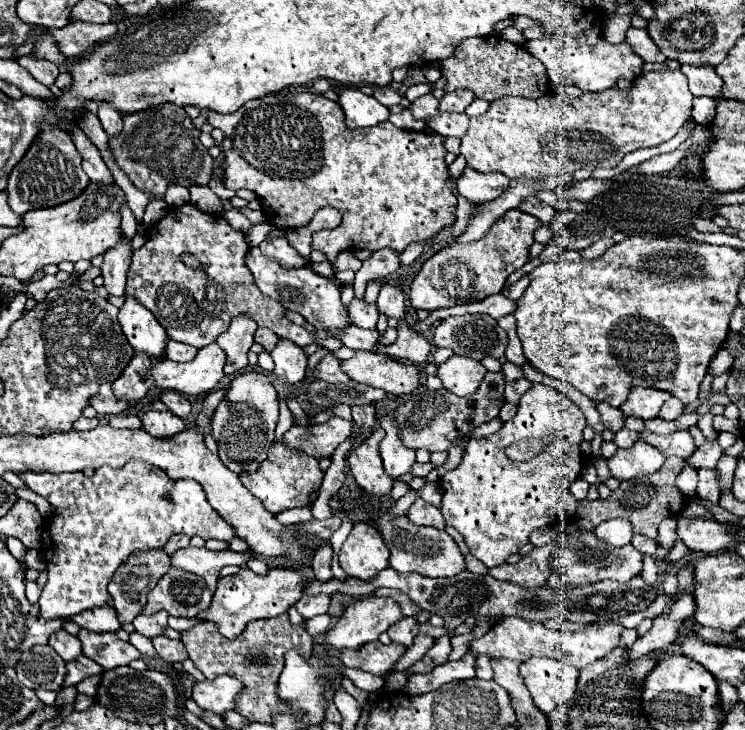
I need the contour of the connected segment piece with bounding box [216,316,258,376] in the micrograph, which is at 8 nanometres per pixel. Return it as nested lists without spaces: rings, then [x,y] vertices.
[[[236,316],[236,320],[232,320],[228,332],[220,334],[216,338],[216,342],[220,344],[220,348],[226,354],[226,364],[224,364],[224,374],[232,376],[236,372],[240,372],[242,368],[248,366],[248,350],[254,344],[254,332],[256,332],[256,322],[250,320],[248,316]]]

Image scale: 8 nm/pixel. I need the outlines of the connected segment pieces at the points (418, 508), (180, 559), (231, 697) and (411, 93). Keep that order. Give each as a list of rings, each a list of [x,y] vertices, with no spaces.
[[[418,498],[418,500],[410,506],[410,510],[408,510],[408,518],[410,518],[414,524],[434,526],[434,528],[438,528],[438,530],[444,530],[444,528],[446,528],[440,508],[436,508],[436,506],[424,502],[422,498]]]
[[[182,548],[172,556],[172,568],[182,568],[186,572],[192,572],[196,576],[202,576],[204,582],[208,584],[211,592],[215,592],[218,582],[220,568],[228,564],[244,564],[250,558],[250,552],[232,552],[232,550],[222,550],[222,552],[212,552],[206,548]]]
[[[218,676],[214,680],[194,682],[192,700],[202,708],[216,714],[226,714],[236,708],[236,696],[244,690],[240,680],[232,676]]]
[[[414,84],[414,86],[410,86],[408,90],[406,90],[406,98],[410,100],[410,102],[414,102],[416,98],[420,98],[420,96],[424,96],[424,94],[430,94],[432,92],[432,86],[430,84]]]

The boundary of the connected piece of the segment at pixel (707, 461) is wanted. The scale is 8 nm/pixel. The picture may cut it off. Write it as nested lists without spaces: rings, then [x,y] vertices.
[[[714,438],[714,440],[706,440],[700,448],[696,448],[696,452],[690,456],[690,462],[696,468],[716,468],[722,454],[724,450],[720,448],[718,438]]]

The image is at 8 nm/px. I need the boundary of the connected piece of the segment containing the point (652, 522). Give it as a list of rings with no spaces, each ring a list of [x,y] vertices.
[[[670,456],[670,458],[666,458],[664,466],[658,472],[642,476],[642,478],[624,480],[620,484],[620,488],[612,492],[610,498],[596,500],[596,502],[582,500],[578,506],[578,512],[576,512],[576,524],[584,530],[594,530],[598,524],[606,522],[608,518],[624,518],[624,520],[632,522],[634,532],[656,540],[658,524],[664,518],[678,518],[684,510],[686,496],[676,488],[676,476],[680,474],[680,470],[682,470],[682,460],[678,456],[674,456],[674,458]]]

